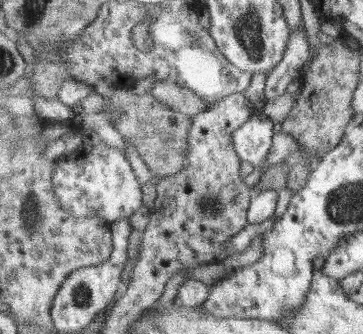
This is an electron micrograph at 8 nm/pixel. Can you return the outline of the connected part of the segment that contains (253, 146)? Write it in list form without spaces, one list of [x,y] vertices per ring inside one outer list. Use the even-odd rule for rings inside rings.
[[[254,113],[251,120],[233,133],[233,146],[241,160],[262,167],[274,136],[273,122],[264,113]]]

